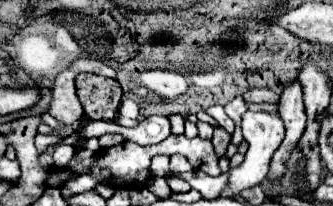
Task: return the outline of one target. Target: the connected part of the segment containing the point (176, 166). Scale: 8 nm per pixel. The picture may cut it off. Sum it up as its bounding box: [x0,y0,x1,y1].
[169,154,192,172]

